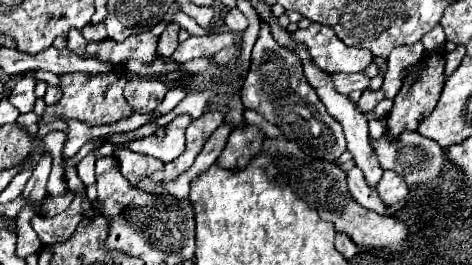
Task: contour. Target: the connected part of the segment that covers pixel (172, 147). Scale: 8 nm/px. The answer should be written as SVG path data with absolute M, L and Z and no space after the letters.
M178 115L174 121L170 121L166 125L166 135L164 137L144 137L138 141L128 143L126 147L130 147L136 153L144 153L150 157L160 159L162 163L170 163L174 157L182 155L186 149L186 139L184 139L184 131L190 125L192 117L190 115Z

